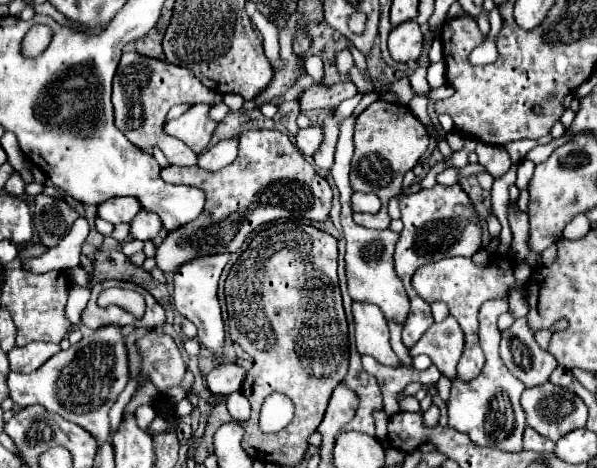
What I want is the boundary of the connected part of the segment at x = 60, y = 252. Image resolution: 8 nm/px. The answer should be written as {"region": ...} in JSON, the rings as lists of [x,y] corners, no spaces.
{"region":[[[79,217],[73,223],[73,229],[61,239],[61,243],[57,247],[49,249],[49,253],[43,257],[45,261],[31,259],[25,265],[37,273],[49,271],[53,267],[61,267],[61,269],[77,267],[77,265],[81,265],[81,245],[85,243],[87,235],[89,235],[89,223],[83,217]]]}

